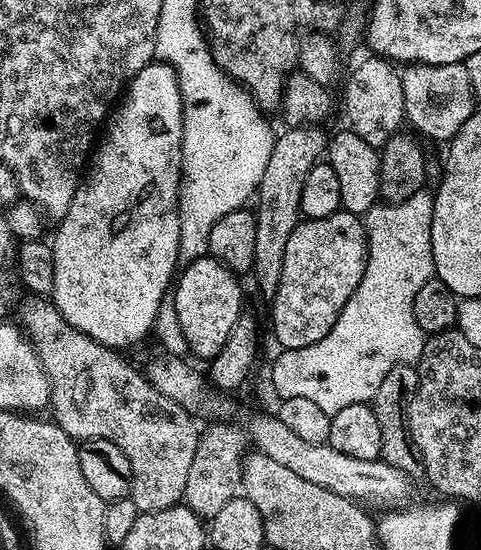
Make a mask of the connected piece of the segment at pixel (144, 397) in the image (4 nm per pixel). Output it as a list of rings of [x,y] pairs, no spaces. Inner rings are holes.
[[[49,298],[22,303],[20,327],[33,342],[49,379],[51,416],[75,442],[115,442],[131,462],[131,498],[138,513],[167,510],[185,498],[187,474],[195,458],[198,421],[188,410],[159,394],[144,371],[132,368],[122,353],[95,342],[68,324]]]

